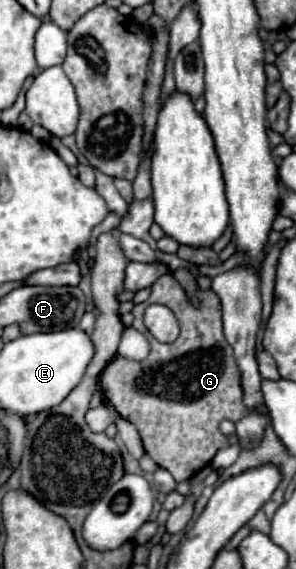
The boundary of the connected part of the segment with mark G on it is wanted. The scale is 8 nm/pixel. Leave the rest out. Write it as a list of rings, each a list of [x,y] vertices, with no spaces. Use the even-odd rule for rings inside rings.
[[[164,274],[152,284],[150,298],[136,304],[132,314],[132,328],[146,334],[150,342],[150,356],[142,362],[116,356],[102,370],[100,388],[118,414],[138,428],[146,454],[160,468],[166,468],[176,482],[184,482],[208,466],[220,448],[228,446],[226,436],[218,430],[218,422],[222,418],[242,420],[248,414],[242,376],[236,366],[232,346],[226,342],[222,332],[220,300],[212,290],[200,292],[200,308],[194,308],[188,304],[184,290],[174,276]],[[150,304],[168,306],[176,314],[180,336],[172,344],[158,342],[142,324],[142,314]]]

